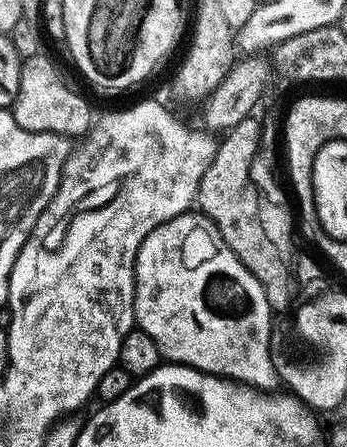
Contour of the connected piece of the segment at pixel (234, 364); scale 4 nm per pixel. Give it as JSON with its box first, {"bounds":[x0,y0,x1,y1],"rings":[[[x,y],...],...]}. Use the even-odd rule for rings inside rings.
{"bounds":[133,210,279,390],"rings":[[[190,210],[160,224],[137,251],[133,267],[137,283],[133,295],[133,318],[136,327],[146,332],[159,346],[162,357],[175,364],[186,364],[212,376],[224,376],[253,388],[273,390],[278,387],[279,375],[271,362],[269,339],[275,327],[275,314],[263,294],[263,286],[235,258],[231,246],[223,242],[223,234],[200,210]]]}

